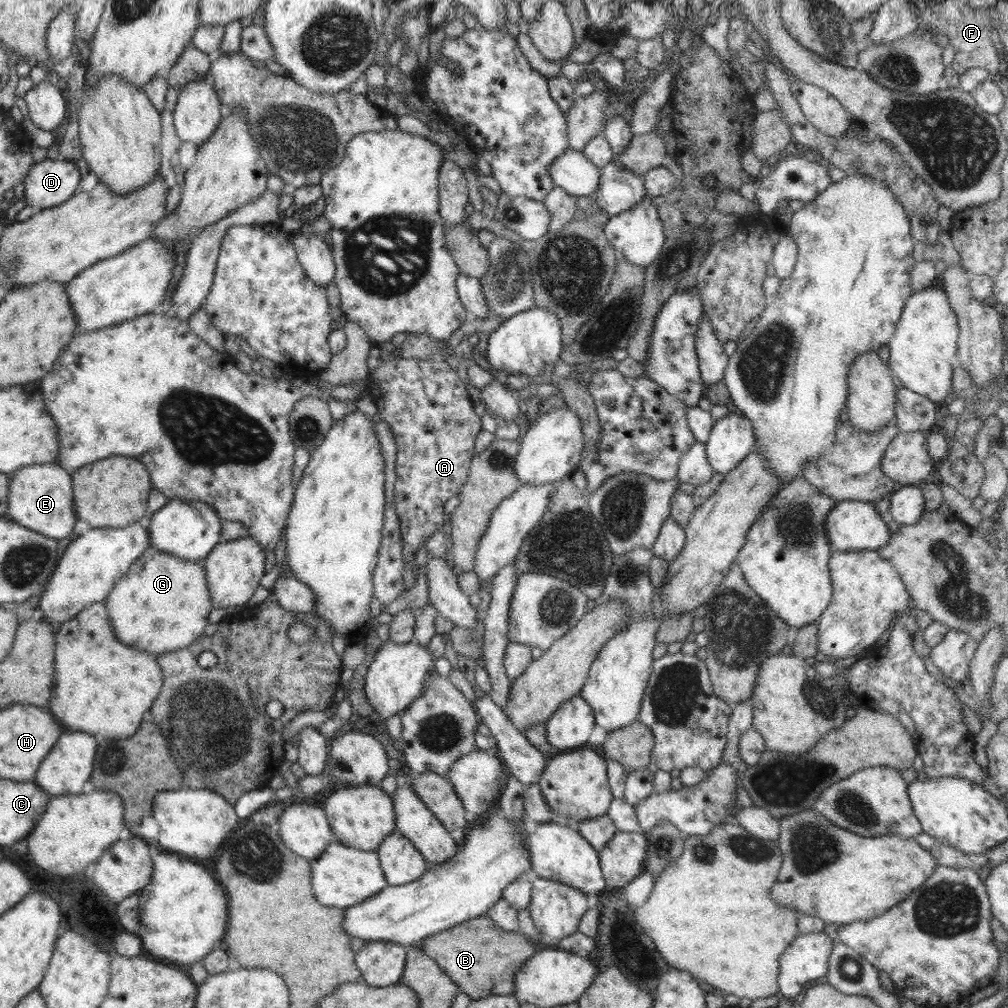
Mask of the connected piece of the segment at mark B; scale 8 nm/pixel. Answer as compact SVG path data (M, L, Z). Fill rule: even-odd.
M485 914L428 936L415 945L422 948L471 1001L492 995L515 995L515 972L535 954L537 947L524 934L499 928Z

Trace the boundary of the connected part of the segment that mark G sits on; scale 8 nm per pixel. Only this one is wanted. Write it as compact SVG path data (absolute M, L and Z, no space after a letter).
M149 546L105 598L115 637L122 643L159 655L186 648L204 634L212 610L208 574L202 562L182 560Z

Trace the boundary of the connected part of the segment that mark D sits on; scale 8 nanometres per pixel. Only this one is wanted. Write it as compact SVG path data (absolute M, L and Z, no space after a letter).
M59 157L35 162L23 181L28 209L41 210L66 202L79 182L80 171L70 161Z

